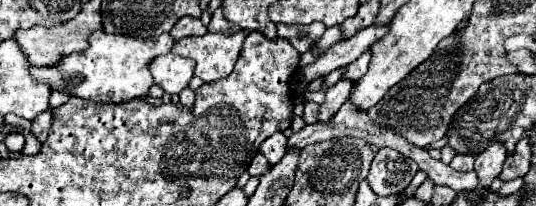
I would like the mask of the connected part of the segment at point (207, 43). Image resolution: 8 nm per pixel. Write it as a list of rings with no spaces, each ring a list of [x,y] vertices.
[[[245,31],[237,33],[207,33],[201,37],[183,37],[173,45],[173,53],[191,57],[197,67],[195,75],[205,83],[219,81],[231,75],[245,41]]]

